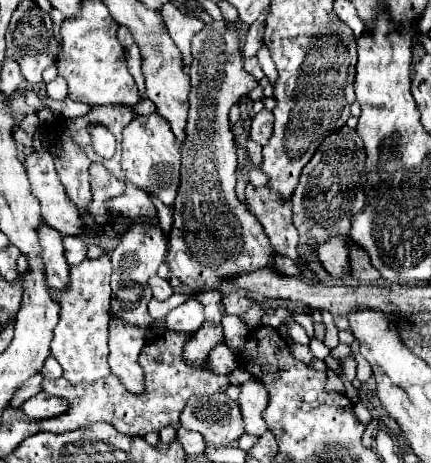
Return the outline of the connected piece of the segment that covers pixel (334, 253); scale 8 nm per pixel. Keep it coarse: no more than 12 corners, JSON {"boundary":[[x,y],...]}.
{"boundary":[[346,238],[316,248],[322,266],[336,278],[348,272]]}

